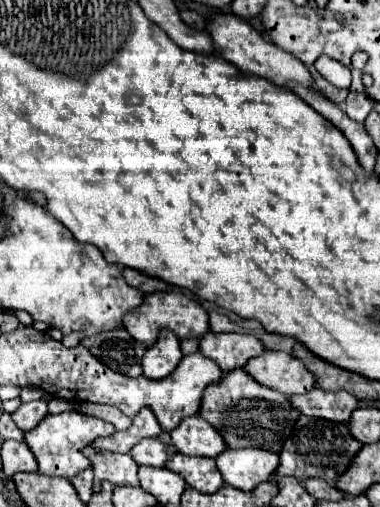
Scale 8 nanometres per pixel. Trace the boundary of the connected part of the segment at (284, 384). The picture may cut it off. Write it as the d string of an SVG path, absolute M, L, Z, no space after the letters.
M265 351L263 355L249 359L243 369L257 383L283 395L307 393L315 387L313 375L309 375L305 365L283 351Z

